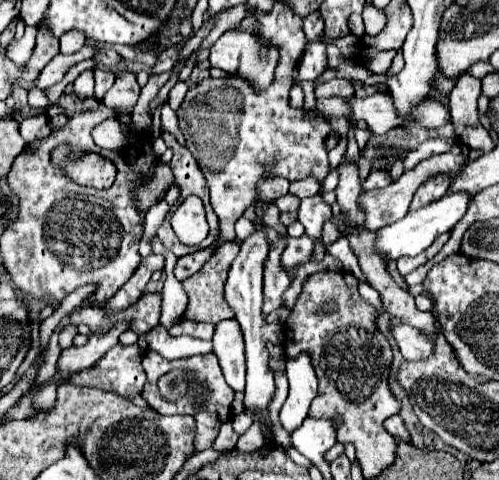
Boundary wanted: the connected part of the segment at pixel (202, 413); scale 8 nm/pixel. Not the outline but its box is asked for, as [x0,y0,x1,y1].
[143,351,231,451]

